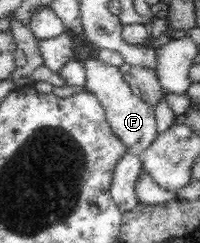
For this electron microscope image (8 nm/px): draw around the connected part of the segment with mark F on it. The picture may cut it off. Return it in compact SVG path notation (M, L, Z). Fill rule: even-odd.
M89 57L82 62L84 62L84 69L86 69L85 90L96 95L100 101L114 136L119 138L127 150L137 153L144 152L157 137L154 110L143 99L132 93L129 85L122 80L123 74L118 71L118 68L102 62L100 59Z

